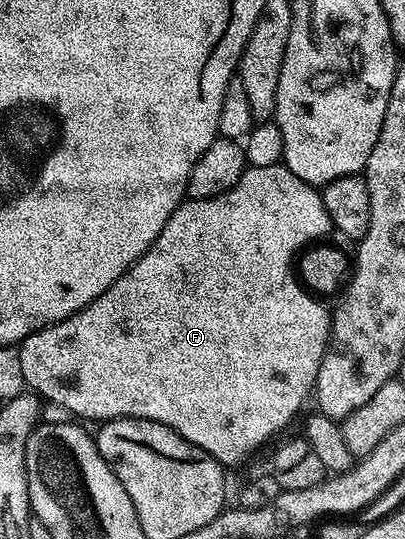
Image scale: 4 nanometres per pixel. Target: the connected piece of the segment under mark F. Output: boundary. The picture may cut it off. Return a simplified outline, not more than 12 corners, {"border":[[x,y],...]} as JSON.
{"border":[[285,164],[183,200],[17,346],[93,423],[238,465],[315,392],[331,232]]}

